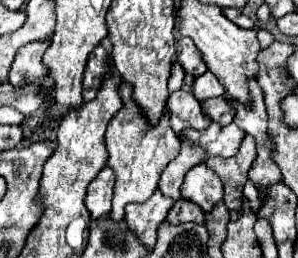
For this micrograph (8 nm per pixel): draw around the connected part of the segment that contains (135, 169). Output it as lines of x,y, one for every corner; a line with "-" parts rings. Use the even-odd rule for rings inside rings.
130,84
120,86
120,96
124,100
122,110
110,120
106,130
106,148
108,148
108,166
116,174
116,188
114,188
114,204
110,218
122,220
124,206
128,202
144,202
152,196
158,186
160,174
164,168
178,156
180,140
176,132
170,128
168,114
154,128
146,128
146,120
142,120
142,112
138,112
138,104
134,104

